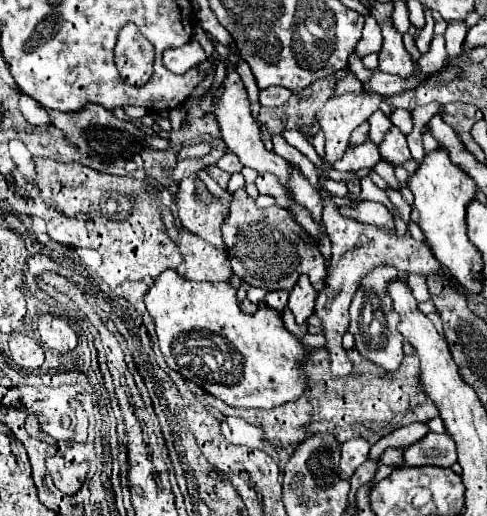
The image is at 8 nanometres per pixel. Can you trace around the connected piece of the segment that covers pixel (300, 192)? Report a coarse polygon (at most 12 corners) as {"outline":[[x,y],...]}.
{"outline":[[294,167],[290,189],[316,223],[322,221],[322,197]]}

